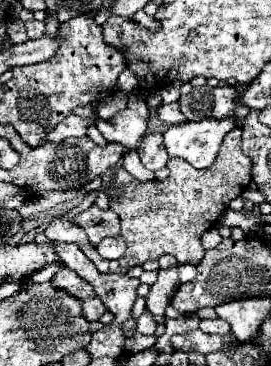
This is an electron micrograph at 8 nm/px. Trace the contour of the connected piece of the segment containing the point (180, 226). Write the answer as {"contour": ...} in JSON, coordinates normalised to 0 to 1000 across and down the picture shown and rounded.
{"contour":[[[860,350],[801,421],[801,437],[771,464],[727,464],[683,437],[616,443],[631,475],[609,492],[513,497],[454,454],[432,454],[395,514],[424,525],[402,530],[410,574],[439,587],[446,645],[465,661],[465,689],[439,710],[387,710],[328,667],[292,678],[373,743],[469,749],[476,732],[520,727],[542,710],[579,710],[601,694],[638,694],[668,721],[727,721],[756,683],[742,672],[742,639],[793,617],[801,596],[845,568],[845,552],[875,541],[926,492],[926,432],[889,415],[889,350]]]}

